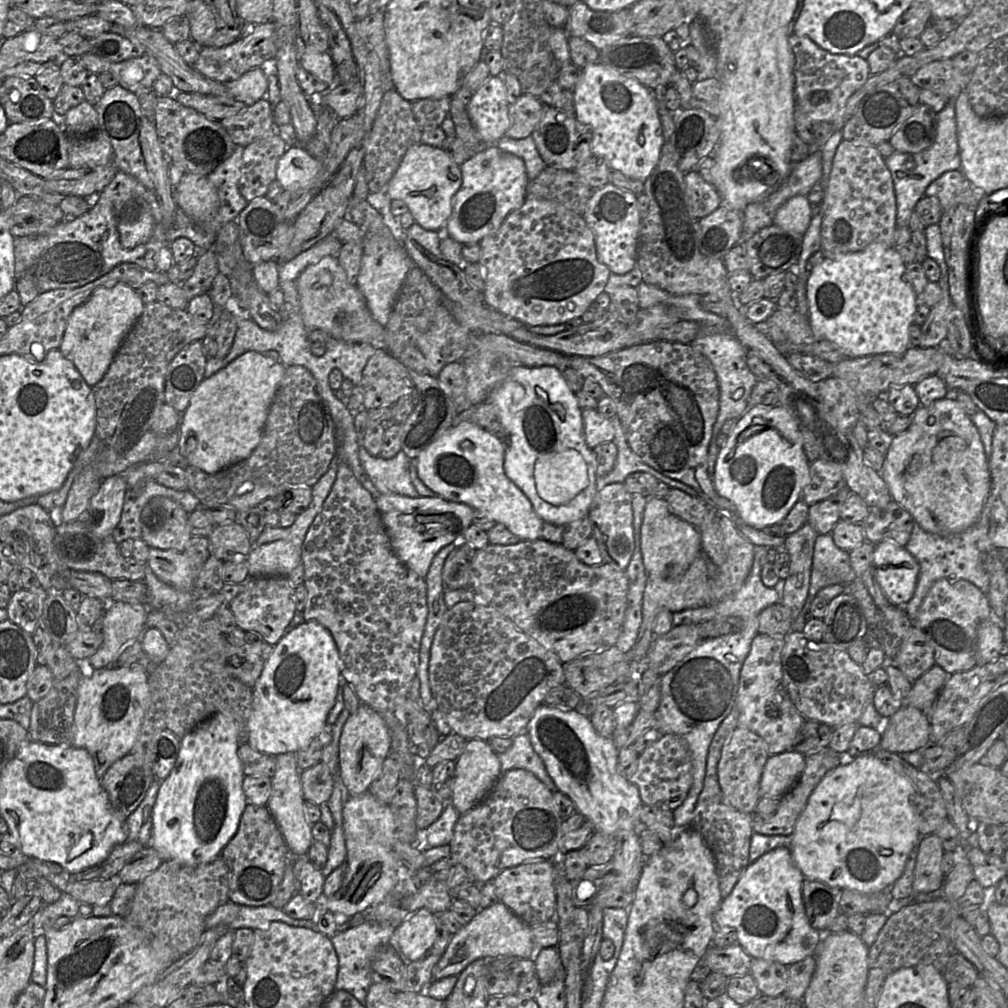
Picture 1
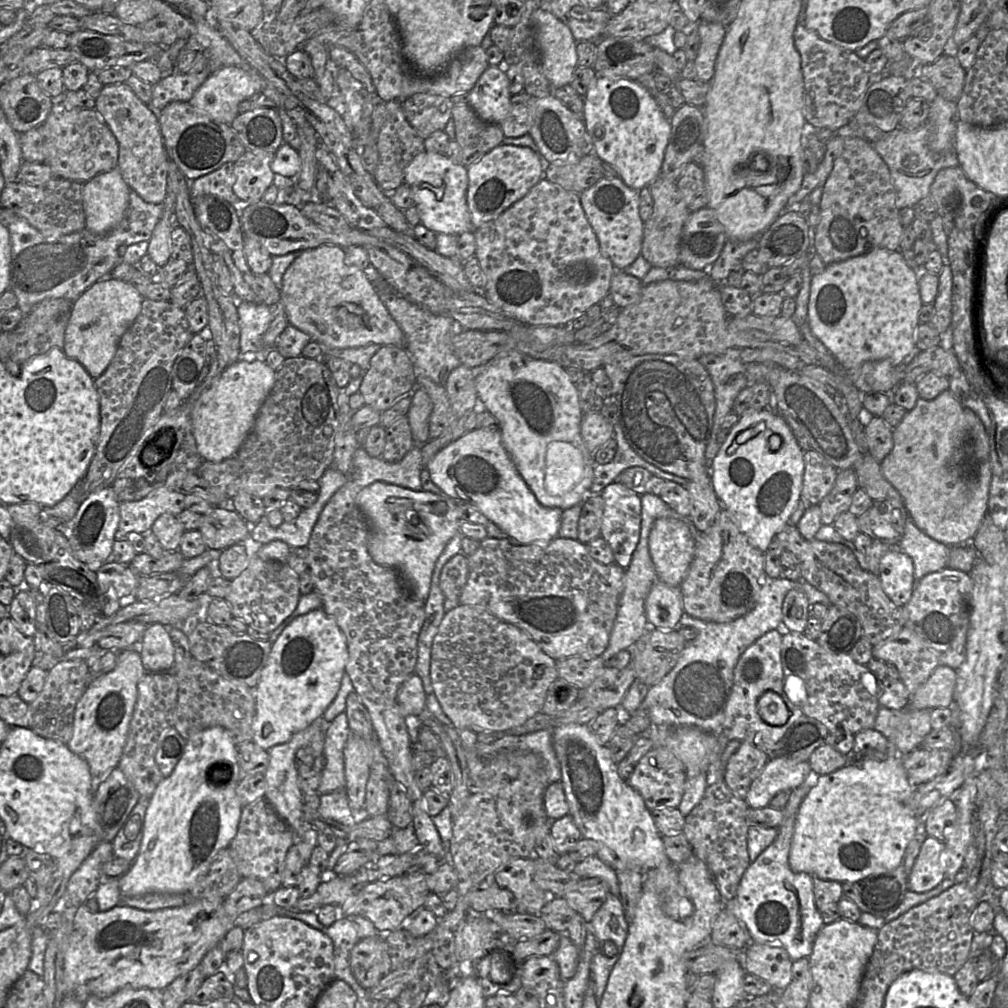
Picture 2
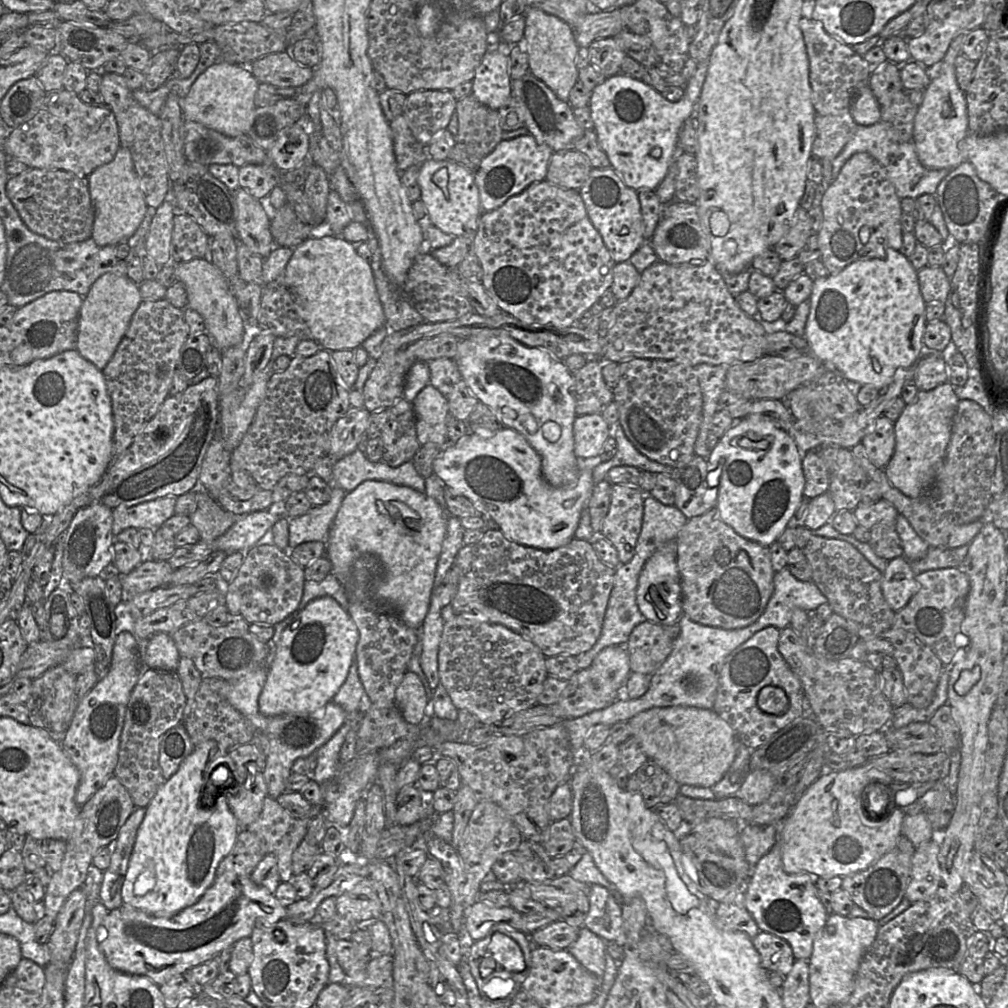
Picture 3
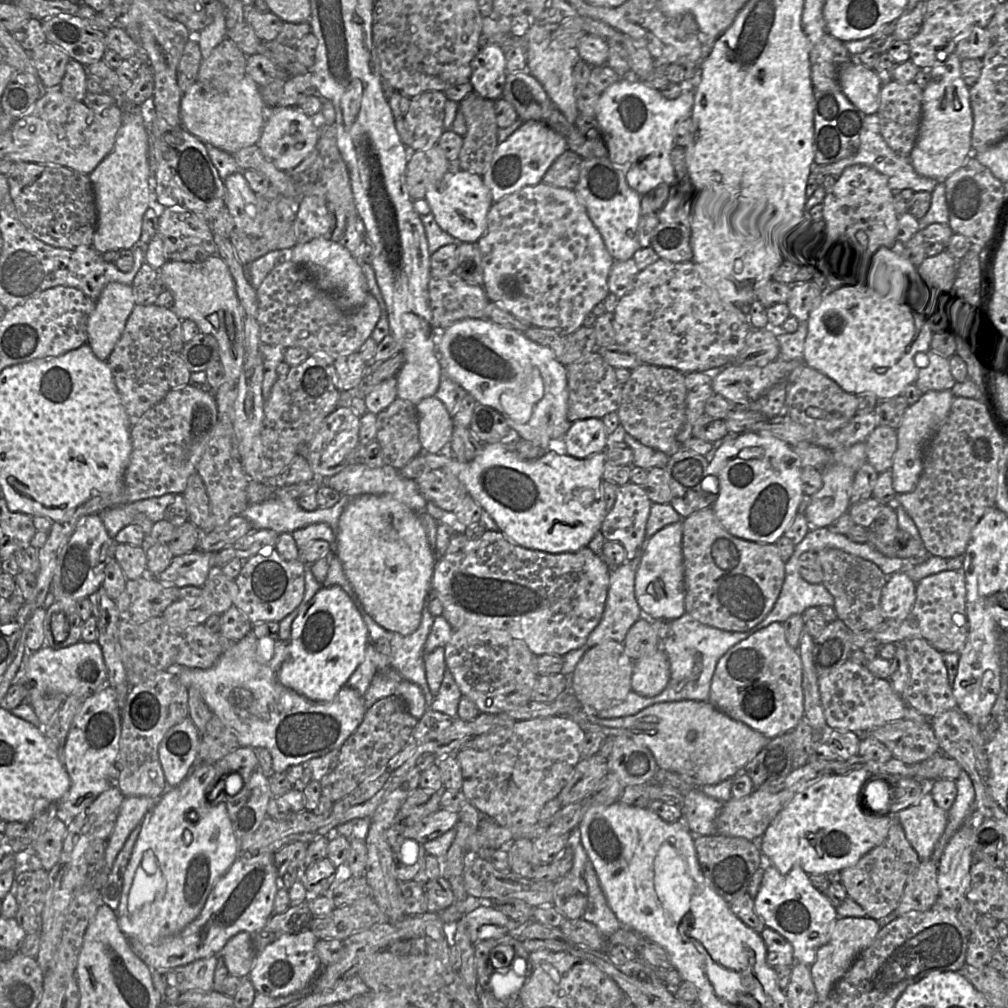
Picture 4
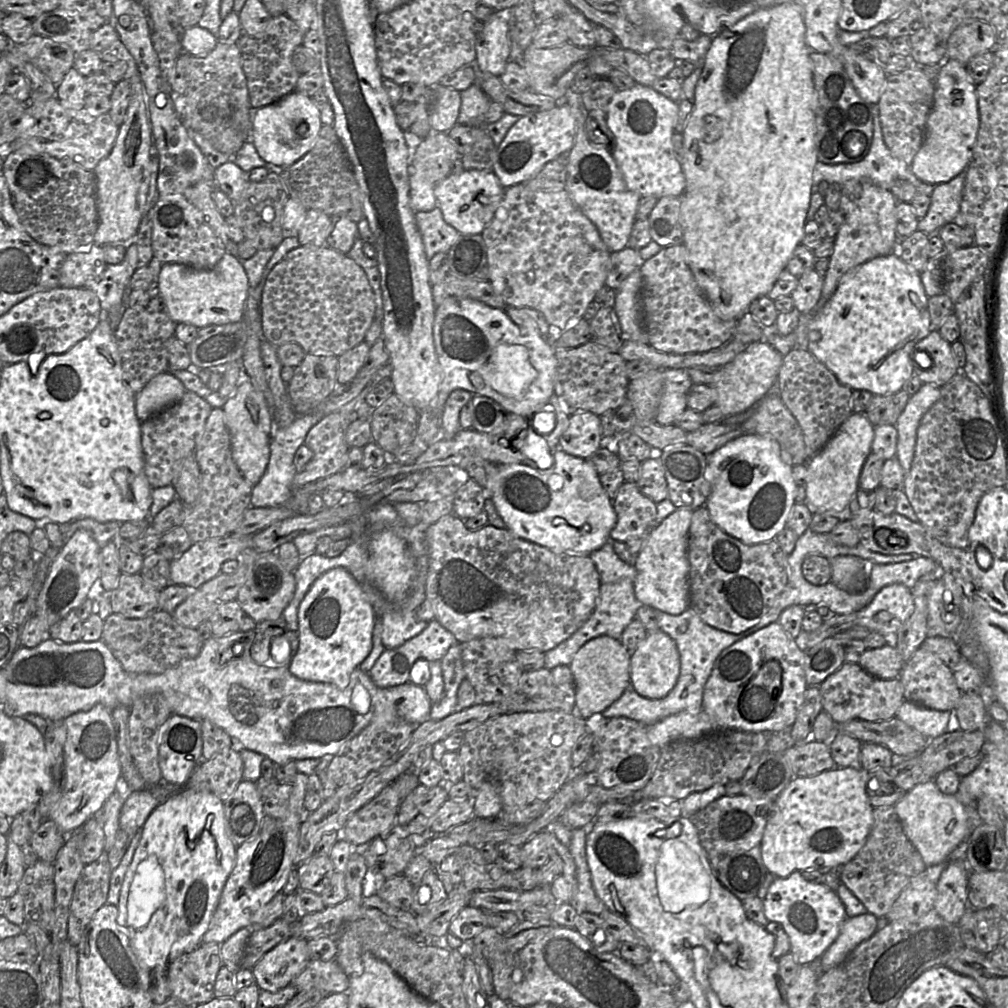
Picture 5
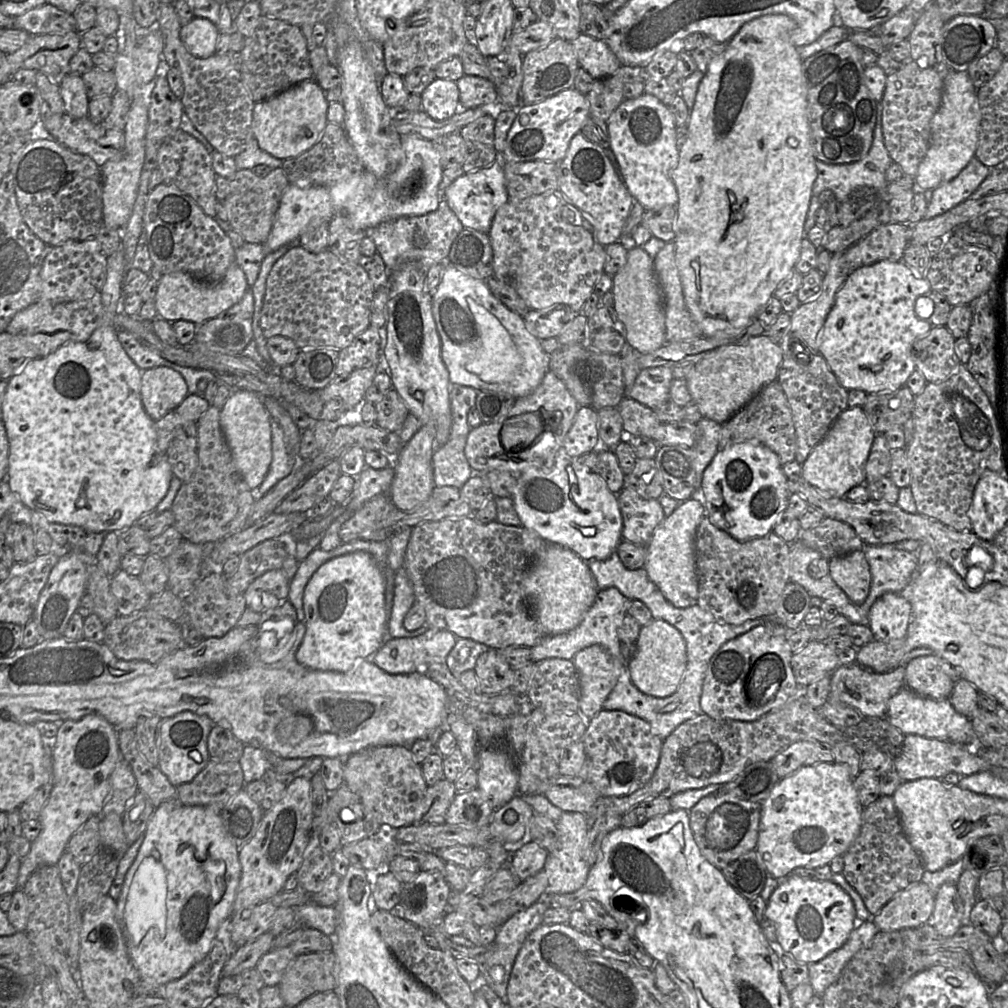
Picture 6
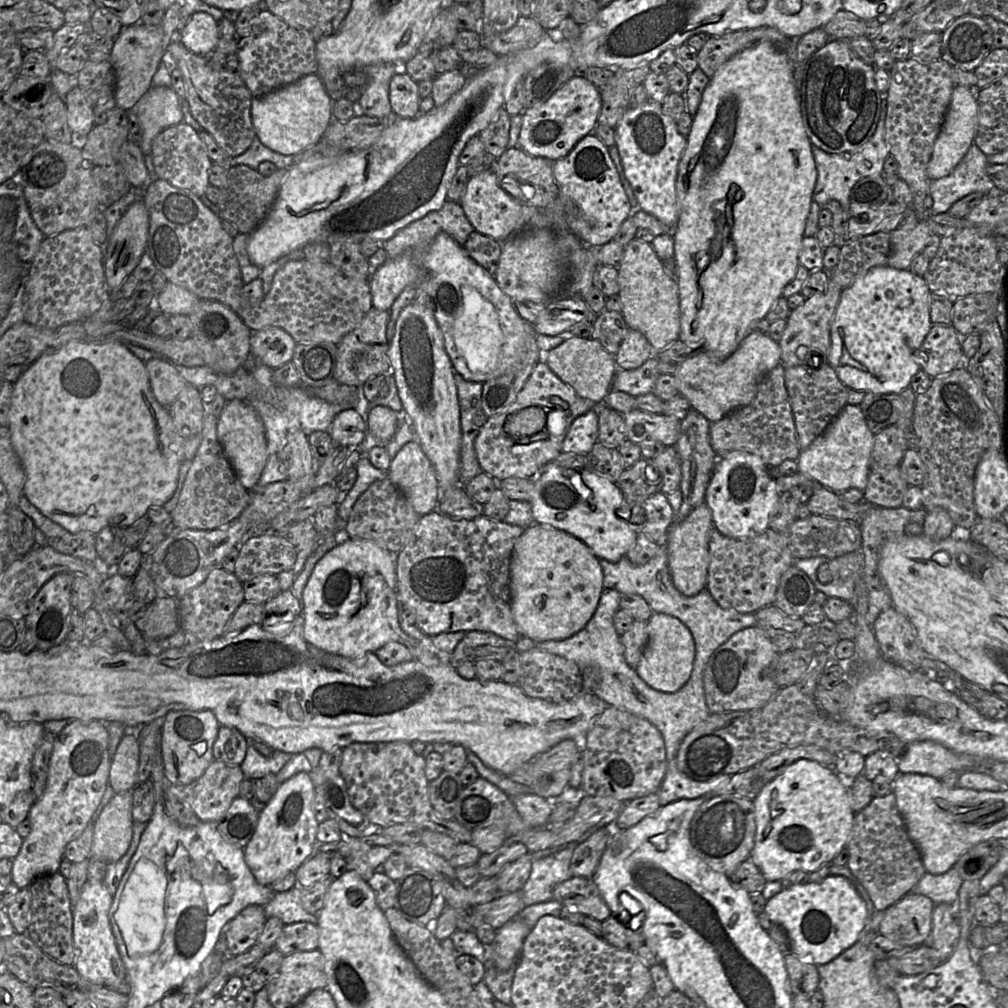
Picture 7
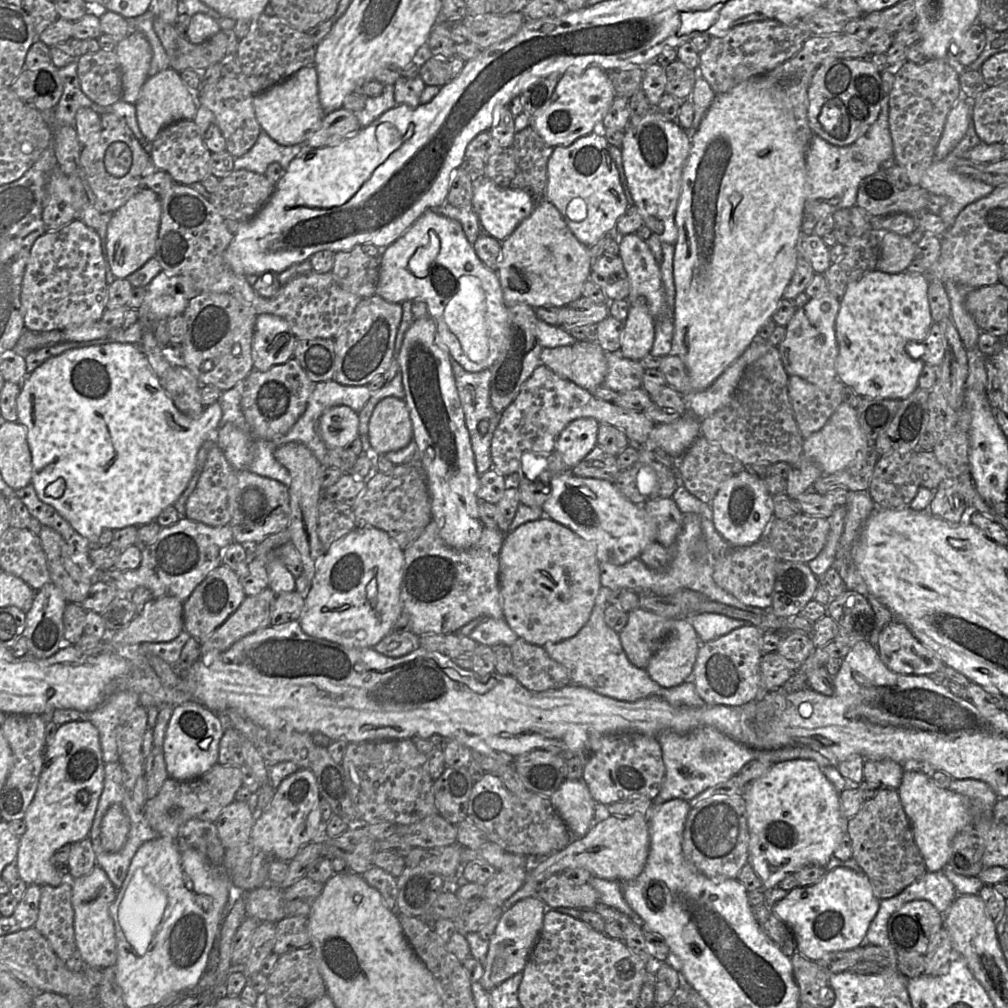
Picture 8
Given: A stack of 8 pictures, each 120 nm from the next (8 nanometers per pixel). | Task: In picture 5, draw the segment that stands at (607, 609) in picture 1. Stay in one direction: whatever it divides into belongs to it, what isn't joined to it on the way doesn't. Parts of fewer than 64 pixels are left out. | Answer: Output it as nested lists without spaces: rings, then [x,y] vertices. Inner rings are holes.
[[[455,515],[444,516],[436,523],[430,525],[425,531],[425,536],[429,555],[425,600],[429,600],[432,605],[434,620],[437,620],[444,628],[450,631],[458,643],[478,638],[494,637],[505,641],[509,647],[516,651],[547,652],[567,640],[582,627],[598,602],[602,583],[595,564],[589,555],[554,553],[545,547],[517,537],[507,528],[499,529],[490,524],[480,530],[472,531],[466,527],[465,520]]]

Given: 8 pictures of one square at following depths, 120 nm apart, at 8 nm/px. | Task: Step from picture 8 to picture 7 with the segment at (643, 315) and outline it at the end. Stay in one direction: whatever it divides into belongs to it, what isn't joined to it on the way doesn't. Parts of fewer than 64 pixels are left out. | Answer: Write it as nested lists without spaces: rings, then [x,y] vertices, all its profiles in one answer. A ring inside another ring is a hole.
[[[628,329],[615,355],[617,368],[624,370],[639,368],[653,356],[653,351],[653,347],[640,331]]]

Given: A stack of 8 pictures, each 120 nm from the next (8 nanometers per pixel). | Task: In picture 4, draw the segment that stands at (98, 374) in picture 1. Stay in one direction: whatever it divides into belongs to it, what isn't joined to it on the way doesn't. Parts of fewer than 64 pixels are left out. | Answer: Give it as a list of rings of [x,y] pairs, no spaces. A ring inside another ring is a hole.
[[[111,282],[105,286],[87,322],[87,343],[99,360],[109,359],[135,306],[132,285]]]

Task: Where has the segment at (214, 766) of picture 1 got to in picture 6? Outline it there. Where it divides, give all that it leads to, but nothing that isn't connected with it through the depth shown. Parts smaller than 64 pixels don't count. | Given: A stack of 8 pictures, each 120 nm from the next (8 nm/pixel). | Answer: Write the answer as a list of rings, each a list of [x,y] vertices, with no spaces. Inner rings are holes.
[[[167,801],[155,808],[137,856],[126,873],[115,918],[142,981],[164,986],[185,975],[210,951],[213,940],[232,917],[241,878],[239,849],[228,837],[221,812],[208,807]]]

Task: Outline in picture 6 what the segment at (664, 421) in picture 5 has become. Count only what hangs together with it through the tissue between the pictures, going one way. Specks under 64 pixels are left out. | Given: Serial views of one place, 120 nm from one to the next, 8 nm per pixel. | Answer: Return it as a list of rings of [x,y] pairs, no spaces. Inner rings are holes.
[[[655,367],[642,369],[626,397],[636,400],[651,410],[656,410],[670,399],[670,386],[674,380],[672,369]]]

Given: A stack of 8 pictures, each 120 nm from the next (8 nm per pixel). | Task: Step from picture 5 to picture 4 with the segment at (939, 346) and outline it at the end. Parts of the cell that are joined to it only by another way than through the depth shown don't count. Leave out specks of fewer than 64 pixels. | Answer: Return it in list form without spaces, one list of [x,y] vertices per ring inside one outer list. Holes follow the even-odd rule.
[[[930,347],[926,352],[916,353],[915,366],[918,368],[915,384],[921,393],[929,390],[951,390],[955,384],[946,357]]]

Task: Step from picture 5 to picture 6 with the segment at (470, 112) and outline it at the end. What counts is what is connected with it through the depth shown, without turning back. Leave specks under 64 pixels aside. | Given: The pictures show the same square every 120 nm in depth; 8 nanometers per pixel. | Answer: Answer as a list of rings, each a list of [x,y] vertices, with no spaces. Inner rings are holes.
[[[464,74],[458,81],[460,109],[477,108],[498,101],[497,89],[488,79]]]

